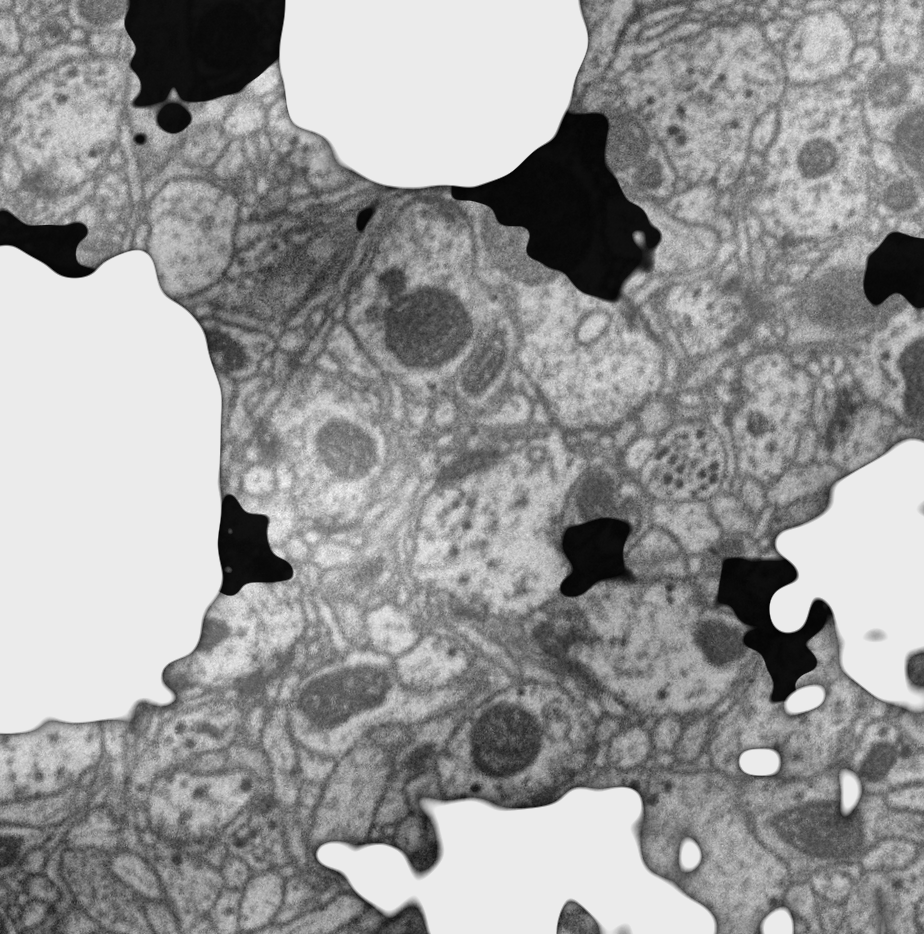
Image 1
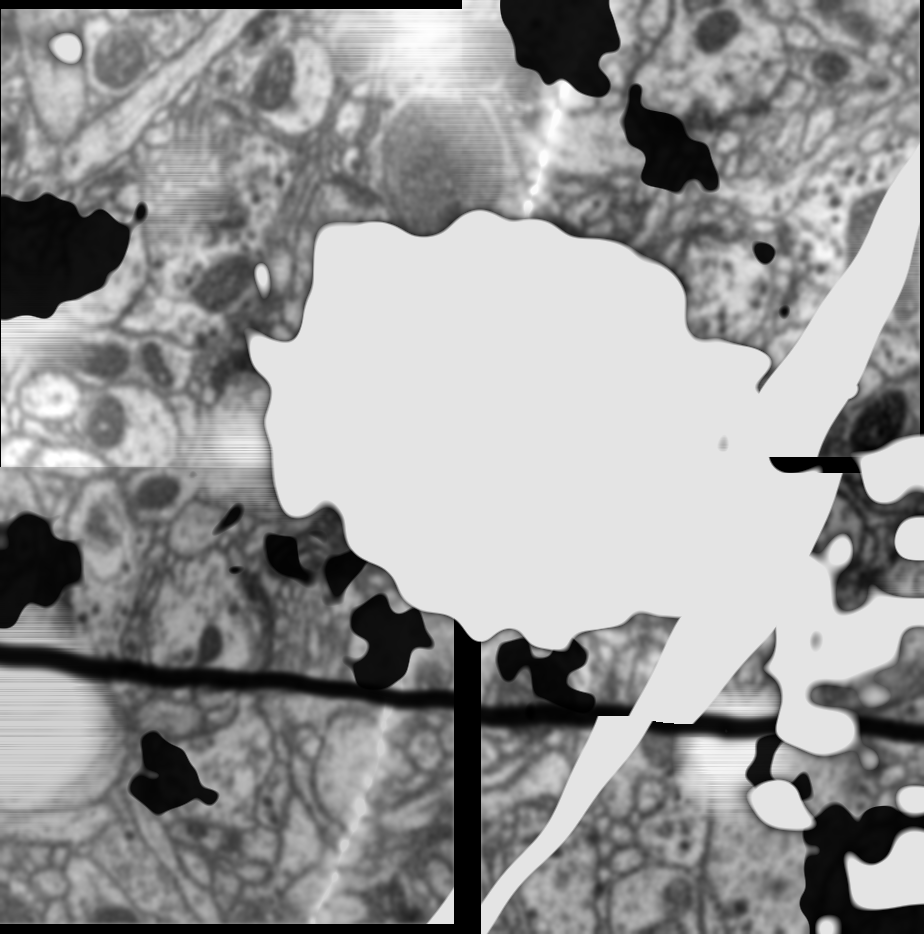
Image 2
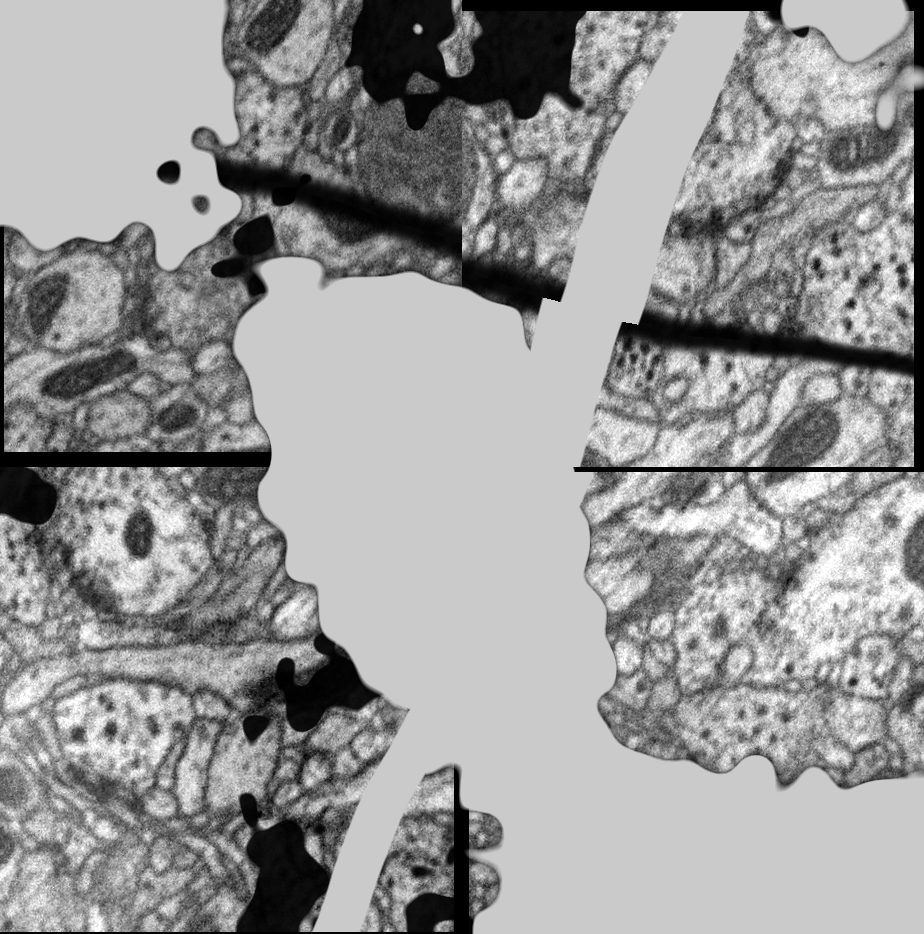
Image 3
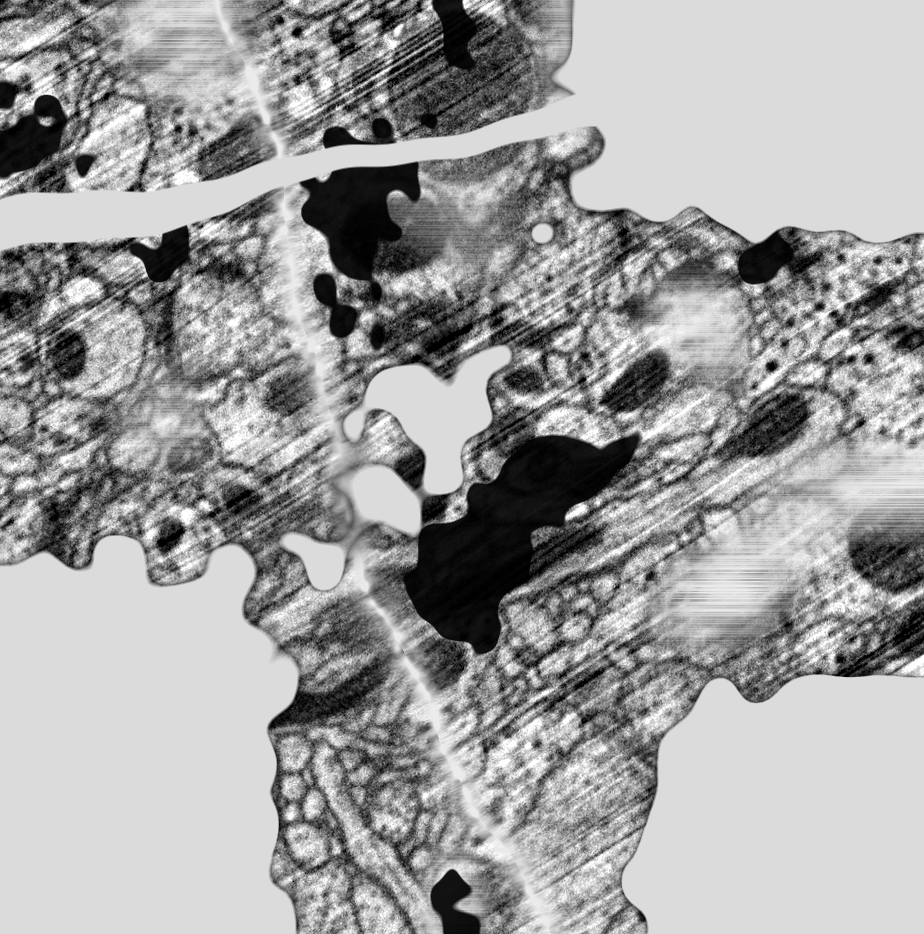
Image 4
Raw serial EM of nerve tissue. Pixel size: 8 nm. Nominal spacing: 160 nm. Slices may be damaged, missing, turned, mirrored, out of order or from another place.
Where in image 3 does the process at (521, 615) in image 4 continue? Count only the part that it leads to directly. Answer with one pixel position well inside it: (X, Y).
(633, 691)

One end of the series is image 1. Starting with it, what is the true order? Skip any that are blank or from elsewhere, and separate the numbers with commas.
1, 2, 3, 4

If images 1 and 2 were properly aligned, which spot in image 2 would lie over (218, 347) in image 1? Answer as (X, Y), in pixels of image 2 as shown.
(150, 363)

